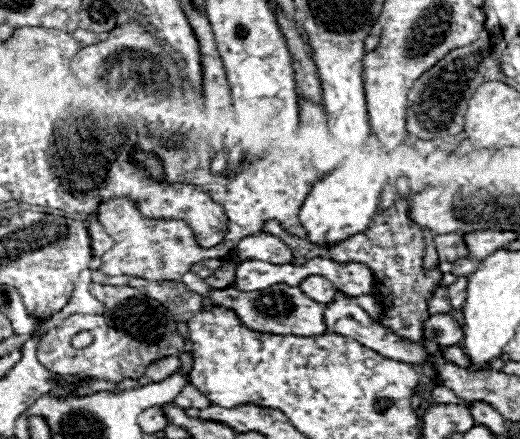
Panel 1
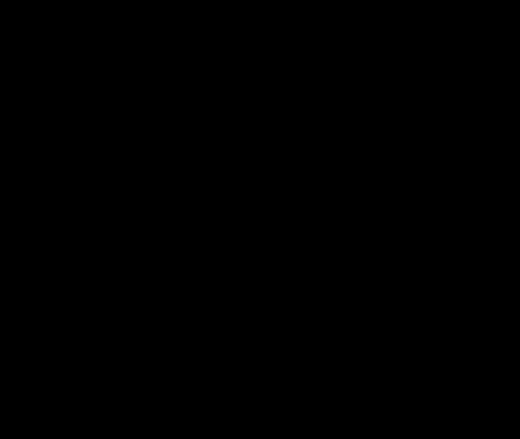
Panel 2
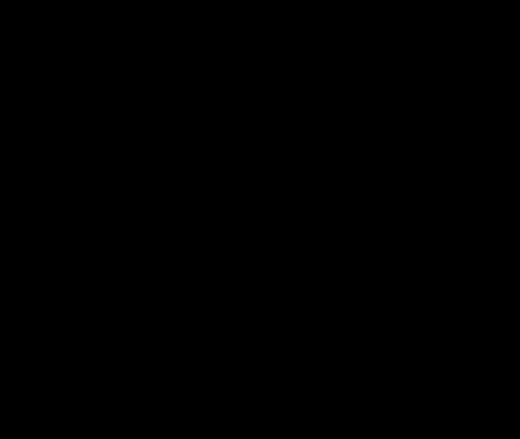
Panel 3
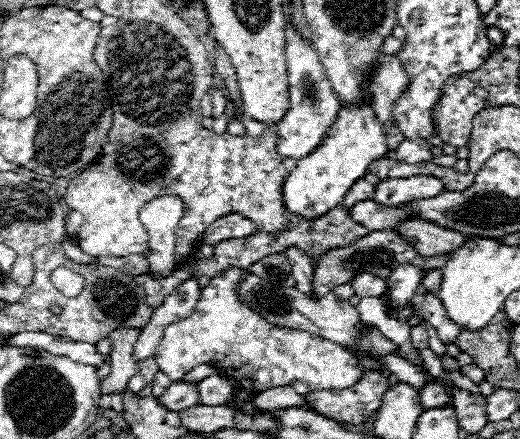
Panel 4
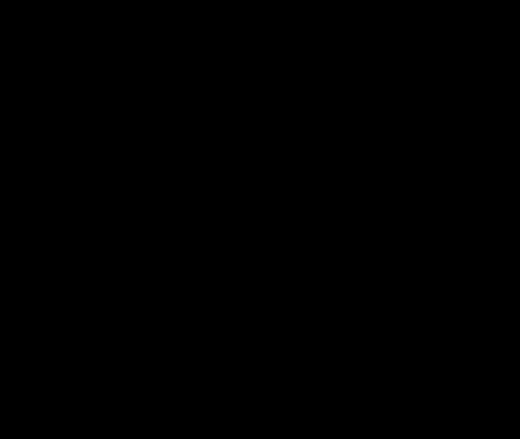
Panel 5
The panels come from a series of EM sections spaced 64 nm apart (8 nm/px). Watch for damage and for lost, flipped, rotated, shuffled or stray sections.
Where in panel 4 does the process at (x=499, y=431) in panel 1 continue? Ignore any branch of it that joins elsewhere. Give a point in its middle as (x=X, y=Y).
(x=433, y=397)

